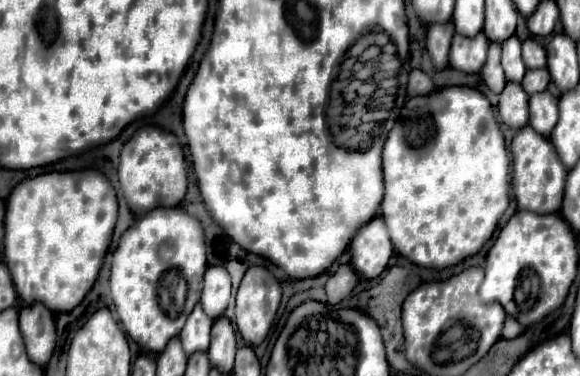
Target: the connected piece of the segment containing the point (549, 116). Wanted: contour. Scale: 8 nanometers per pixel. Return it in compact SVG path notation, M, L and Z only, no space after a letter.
M549 91L533 93L529 97L529 113L529 125L537 133L549 137L557 123L557 99Z

